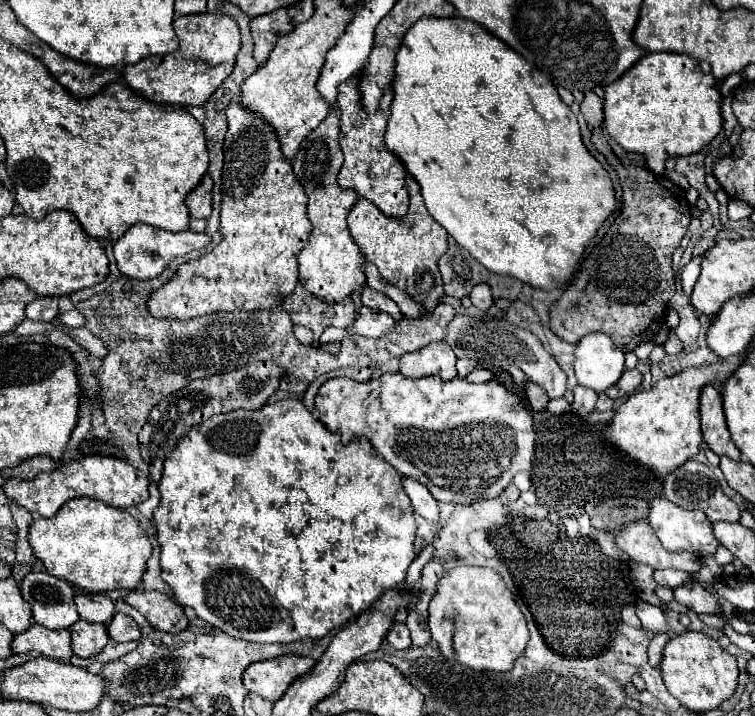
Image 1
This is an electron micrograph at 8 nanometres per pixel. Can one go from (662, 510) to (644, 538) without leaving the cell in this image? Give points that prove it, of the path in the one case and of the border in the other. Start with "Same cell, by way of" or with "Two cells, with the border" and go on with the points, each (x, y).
Two cells, with the border (648, 519), (655, 535), (658, 535), (660, 542), (662, 542), (666, 550), (670, 552), (691, 552), (702, 559)

